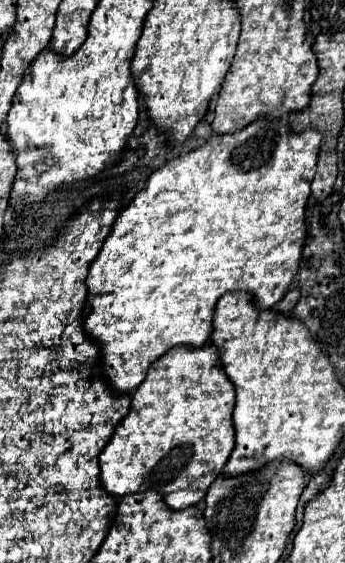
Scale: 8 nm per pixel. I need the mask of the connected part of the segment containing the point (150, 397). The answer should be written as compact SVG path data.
M186 345L170 349L148 371L144 383L132 395L130 413L116 427L110 443L100 453L102 485L110 495L122 497L144 489L160 489L170 509L184 509L200 503L206 497L208 487L222 473L228 453L234 445L232 429L232 405L236 403L232 393L232 381L216 357L216 349L210 345L188 349Z

